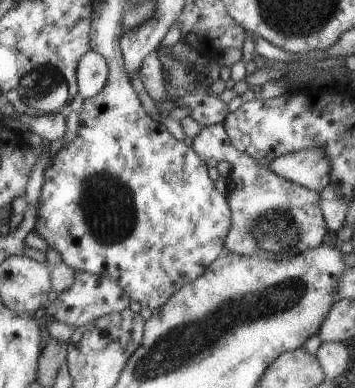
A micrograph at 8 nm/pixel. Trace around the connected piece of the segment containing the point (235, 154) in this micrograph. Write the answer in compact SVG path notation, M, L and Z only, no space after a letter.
M223 124L201 128L193 138L193 147L203 158L213 157L232 165L228 180L232 226L225 242L227 252L262 260L290 260L292 256L298 256L310 248L318 248L324 242L330 230L320 191L278 176L269 165L258 166L255 157L239 152L232 144Z

